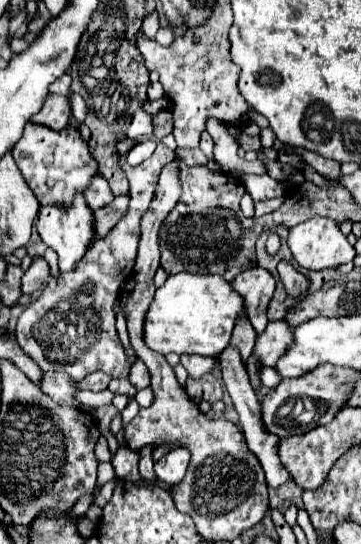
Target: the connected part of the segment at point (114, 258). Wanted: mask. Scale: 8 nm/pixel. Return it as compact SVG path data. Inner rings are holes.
M163 142L157 144L157 150L139 166L129 166L123 160L123 170L129 178L131 204L127 216L101 240L95 240L87 250L87 256L79 262L79 268L71 274L61 274L59 280L51 278L45 286L41 298L37 298L21 314L17 322L17 342L25 354L39 364L43 372L65 372L73 380L83 380L93 372L105 372L111 378L127 378L131 370L131 360L125 352L123 342L119 340L115 328L113 304L119 298L119 274L129 262L135 262L137 248L141 240L141 218L147 212L161 168L175 158L175 152L169 150Z

